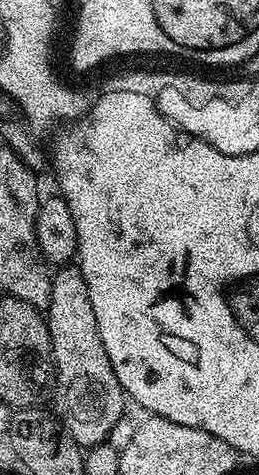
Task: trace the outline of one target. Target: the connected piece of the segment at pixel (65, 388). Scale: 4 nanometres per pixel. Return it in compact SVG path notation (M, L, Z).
M64 264L54 270L45 318L55 361L51 398L53 413L79 447L93 448L108 440L110 431L125 415L127 394L117 380L101 342L88 285L76 264Z

